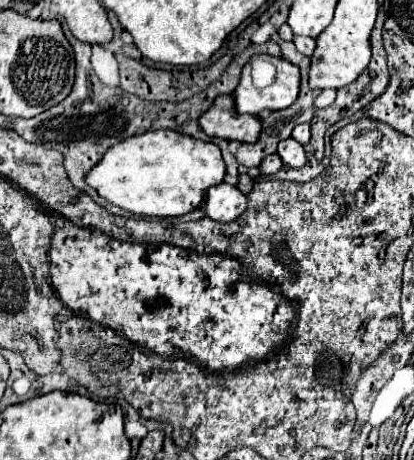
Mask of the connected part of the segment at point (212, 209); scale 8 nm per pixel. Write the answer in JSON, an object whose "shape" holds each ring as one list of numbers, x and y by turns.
{"shape":[[220,183,206,193,206,215,218,223,230,223,248,209,248,199,238,187]]}

